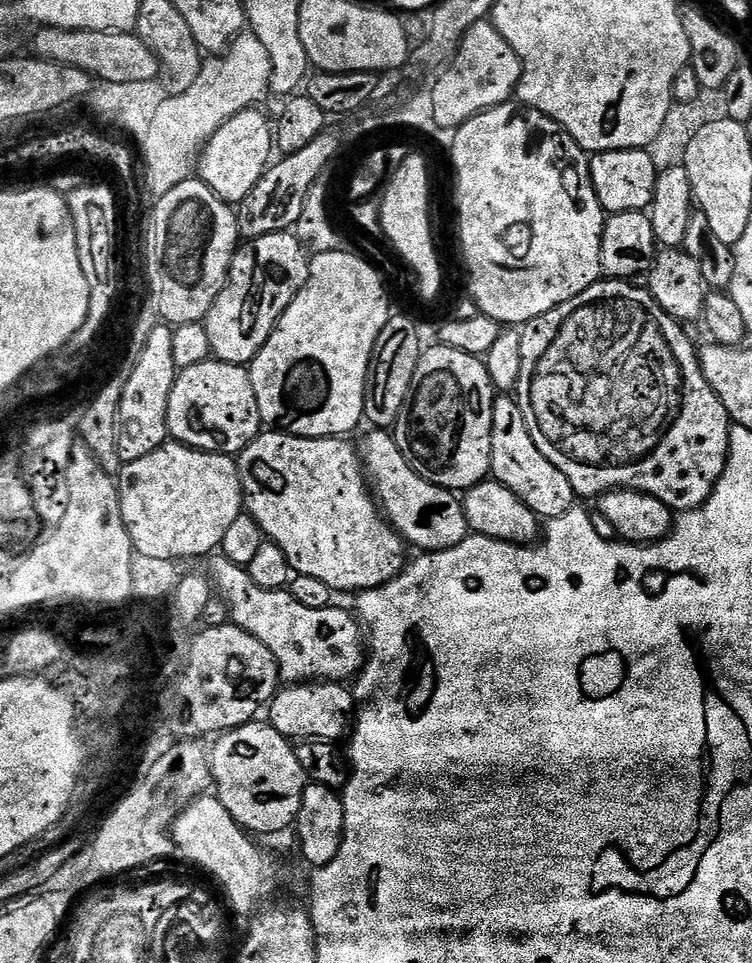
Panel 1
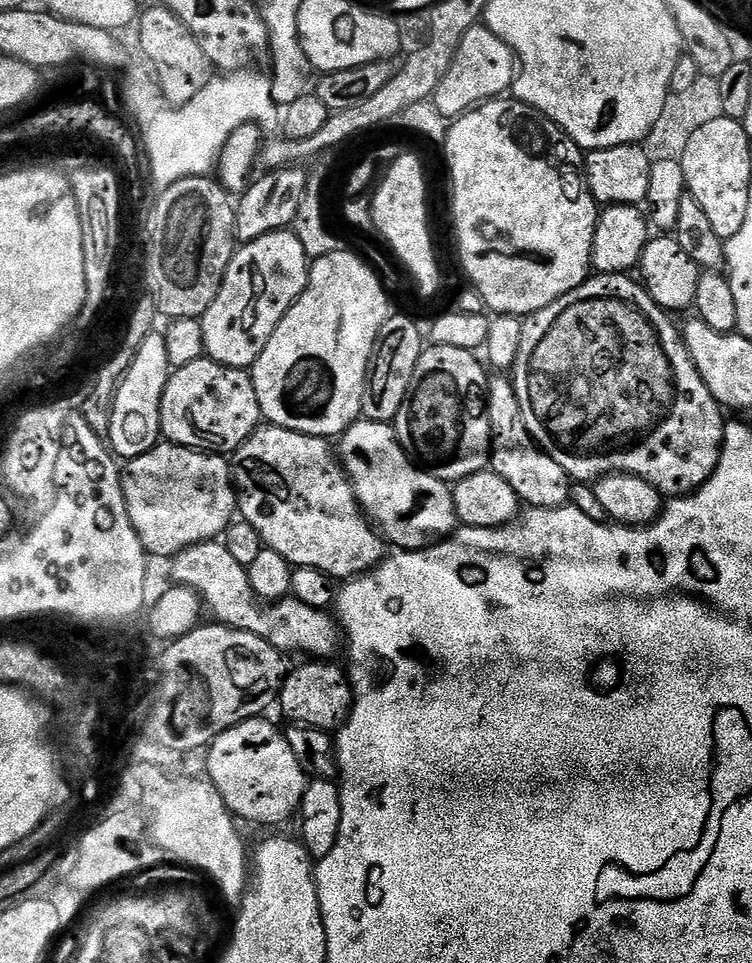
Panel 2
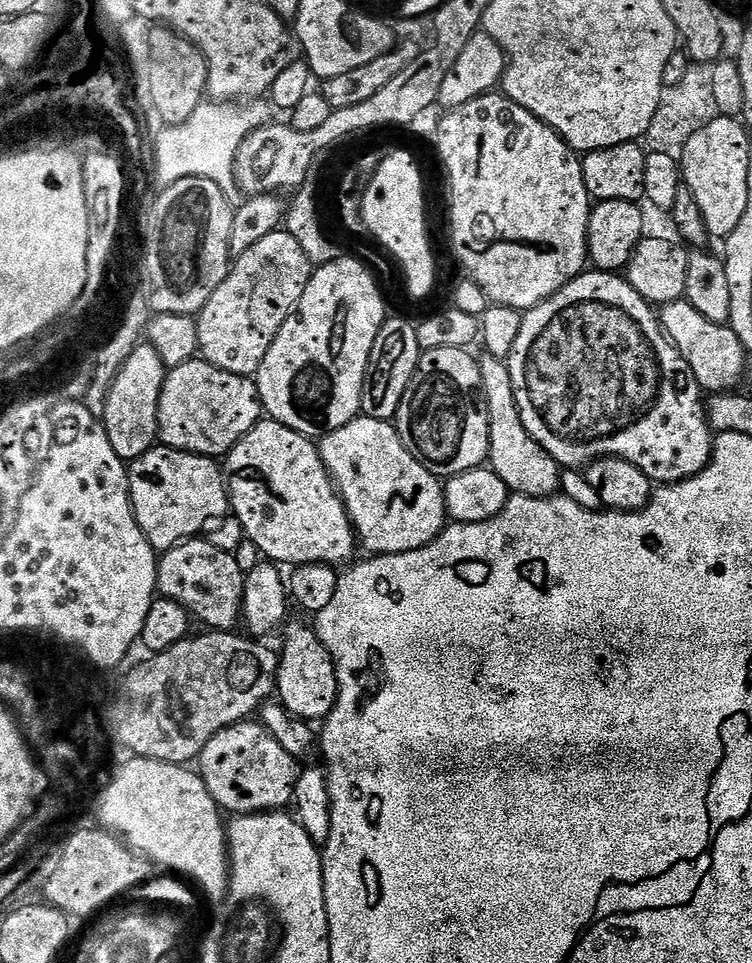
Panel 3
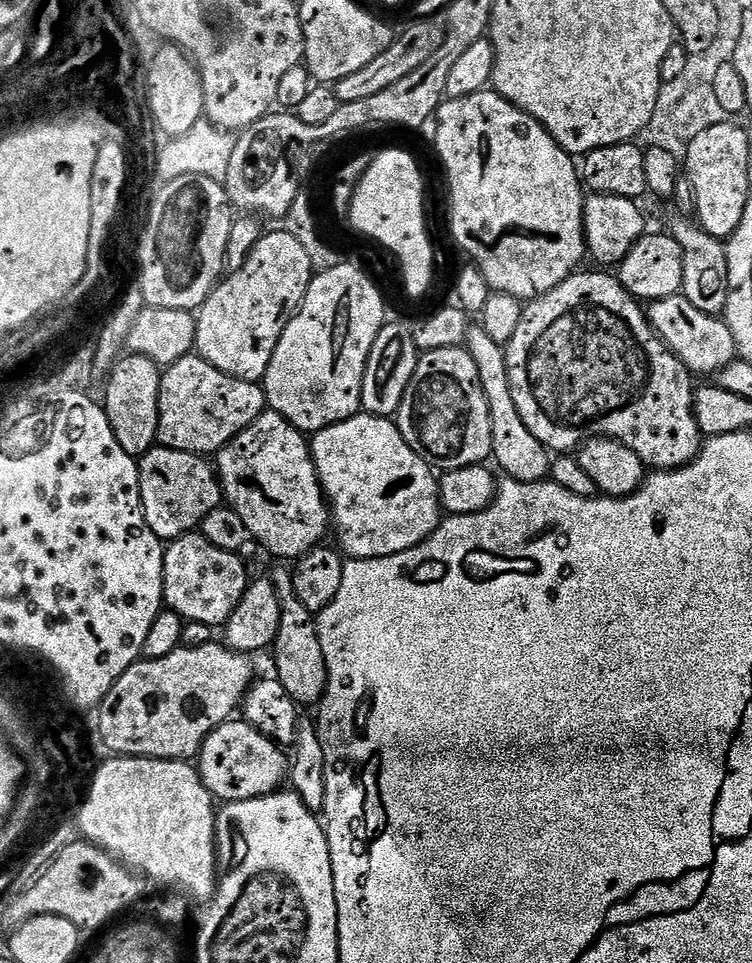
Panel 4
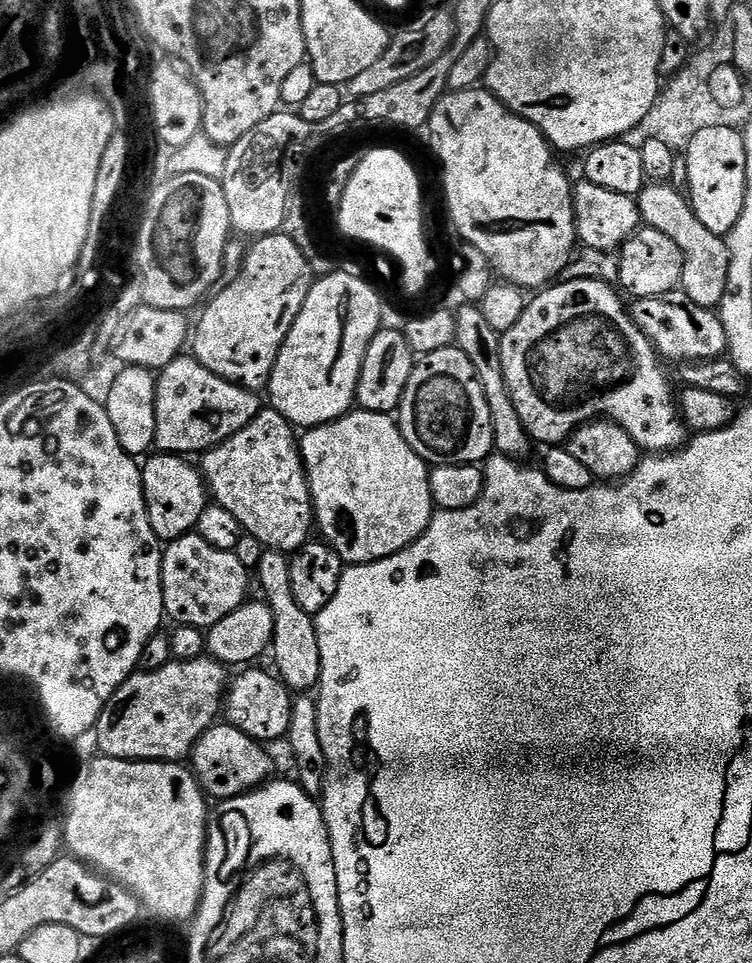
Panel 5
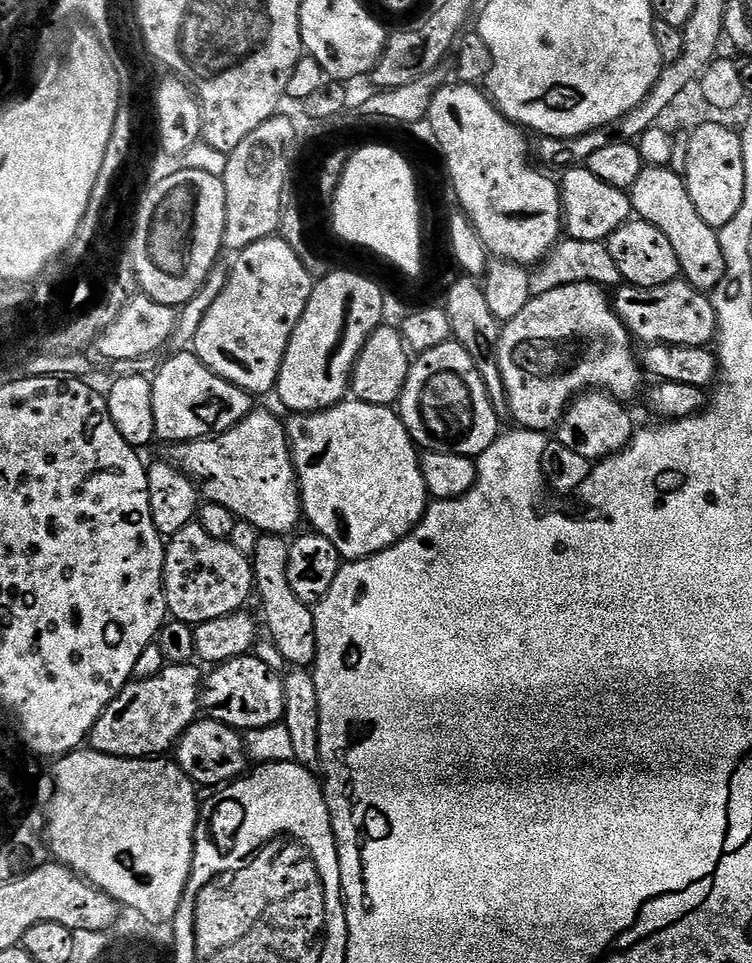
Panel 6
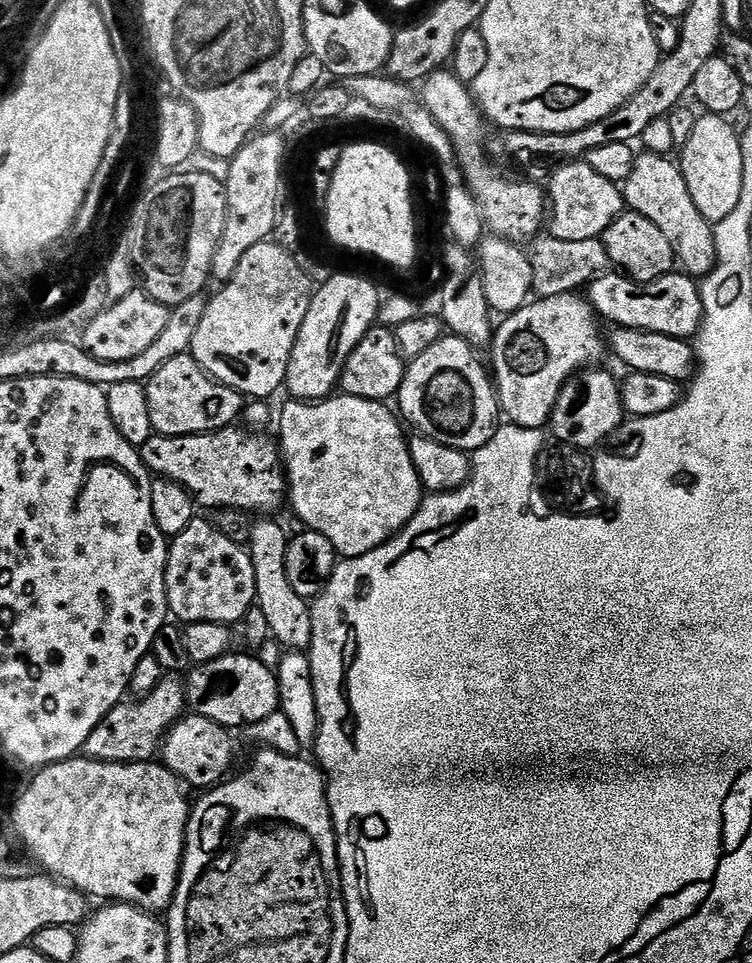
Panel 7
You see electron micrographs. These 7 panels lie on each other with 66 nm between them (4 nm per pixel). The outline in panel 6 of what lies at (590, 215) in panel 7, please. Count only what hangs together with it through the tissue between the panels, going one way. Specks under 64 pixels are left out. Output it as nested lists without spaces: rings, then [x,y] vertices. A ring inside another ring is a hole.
[[[587,166],[569,167],[561,176],[564,177],[559,177],[558,183],[562,224],[569,237],[585,239],[586,242],[604,242],[614,234],[614,230],[618,230],[618,226],[633,219],[631,195],[625,189],[602,182],[602,178],[594,178]]]

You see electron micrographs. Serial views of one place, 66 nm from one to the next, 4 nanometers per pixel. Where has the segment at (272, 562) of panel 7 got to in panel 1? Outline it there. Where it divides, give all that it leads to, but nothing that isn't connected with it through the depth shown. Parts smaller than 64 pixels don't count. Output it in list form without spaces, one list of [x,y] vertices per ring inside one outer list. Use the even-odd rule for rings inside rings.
[[[305,682],[281,687],[266,708],[266,720],[290,742],[331,740],[340,742],[351,733],[358,700],[351,687],[340,682]]]

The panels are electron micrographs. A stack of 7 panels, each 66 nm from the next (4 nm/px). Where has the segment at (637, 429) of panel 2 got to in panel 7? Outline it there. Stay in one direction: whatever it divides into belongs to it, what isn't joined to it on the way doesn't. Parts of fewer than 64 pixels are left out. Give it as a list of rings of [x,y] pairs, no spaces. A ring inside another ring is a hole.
[[[569,294],[533,299],[501,320],[490,349],[498,403],[515,427],[543,429],[543,424],[545,427],[552,419],[564,383],[577,372],[599,365],[606,356],[606,340],[602,332],[600,336],[597,314],[583,295]]]

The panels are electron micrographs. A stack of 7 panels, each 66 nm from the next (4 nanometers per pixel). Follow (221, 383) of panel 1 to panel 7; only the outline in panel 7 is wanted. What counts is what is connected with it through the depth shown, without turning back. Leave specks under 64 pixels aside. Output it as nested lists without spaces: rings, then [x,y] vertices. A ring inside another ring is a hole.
[[[191,354],[170,358],[147,380],[146,387],[152,431],[161,436],[189,436],[233,427],[246,407],[241,393],[213,380]]]

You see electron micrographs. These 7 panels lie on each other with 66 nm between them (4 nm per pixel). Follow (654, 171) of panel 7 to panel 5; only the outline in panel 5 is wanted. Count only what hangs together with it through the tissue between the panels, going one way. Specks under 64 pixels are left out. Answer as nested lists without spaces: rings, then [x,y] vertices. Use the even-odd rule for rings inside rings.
[[[648,182],[641,190],[638,203],[640,219],[654,230],[662,230],[666,238],[674,238],[678,250],[682,250],[682,278],[680,288],[703,308],[719,309],[722,294],[726,294],[726,282],[730,278],[730,250],[725,237],[714,234],[702,226],[698,214],[694,214],[692,201],[683,191],[672,188],[668,182]]]

